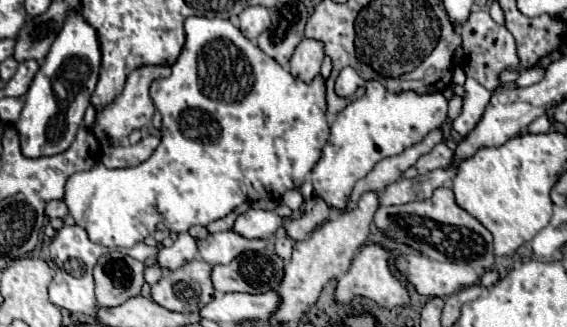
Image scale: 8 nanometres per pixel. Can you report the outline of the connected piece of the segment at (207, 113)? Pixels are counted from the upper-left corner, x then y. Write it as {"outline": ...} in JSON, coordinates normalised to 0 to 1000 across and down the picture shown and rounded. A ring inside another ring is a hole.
{"outline":[[[330,52],[326,58],[326,138],[323,156],[316,168],[316,180],[309,187],[309,199],[302,205],[305,223],[295,242],[277,242],[266,260],[266,303],[277,327],[277,339],[287,358],[287,394],[284,394],[284,437],[273,456],[273,468],[252,492],[242,511],[224,511],[224,517],[185,517],[185,505],[171,498],[164,517],[146,523],[146,529],[132,529],[129,541],[122,541],[118,566],[115,566],[115,621],[122,633],[122,651],[129,657],[132,682],[139,694],[146,694],[157,713],[157,731],[164,743],[185,749],[185,755],[235,755],[245,737],[252,737],[256,725],[273,713],[273,694],[280,682],[287,682],[298,706],[305,713],[326,713],[333,694],[340,688],[369,688],[372,676],[393,670],[397,657],[404,657],[418,627],[432,621],[432,615],[457,615],[457,609],[478,609],[478,615],[492,615],[492,602],[499,596],[499,584],[510,578],[527,578],[538,554],[538,541],[549,529],[549,517],[556,511],[556,498],[566,486],[566,456],[580,425],[580,376],[577,376],[577,309],[573,309],[573,242],[566,229],[559,229],[549,254],[534,254],[531,242],[517,235],[510,217],[503,217],[496,199],[489,199],[489,187],[481,187],[474,168],[460,162],[460,150],[453,150],[450,131],[443,131],[407,64],[400,58],[365,58],[365,52]]]}

